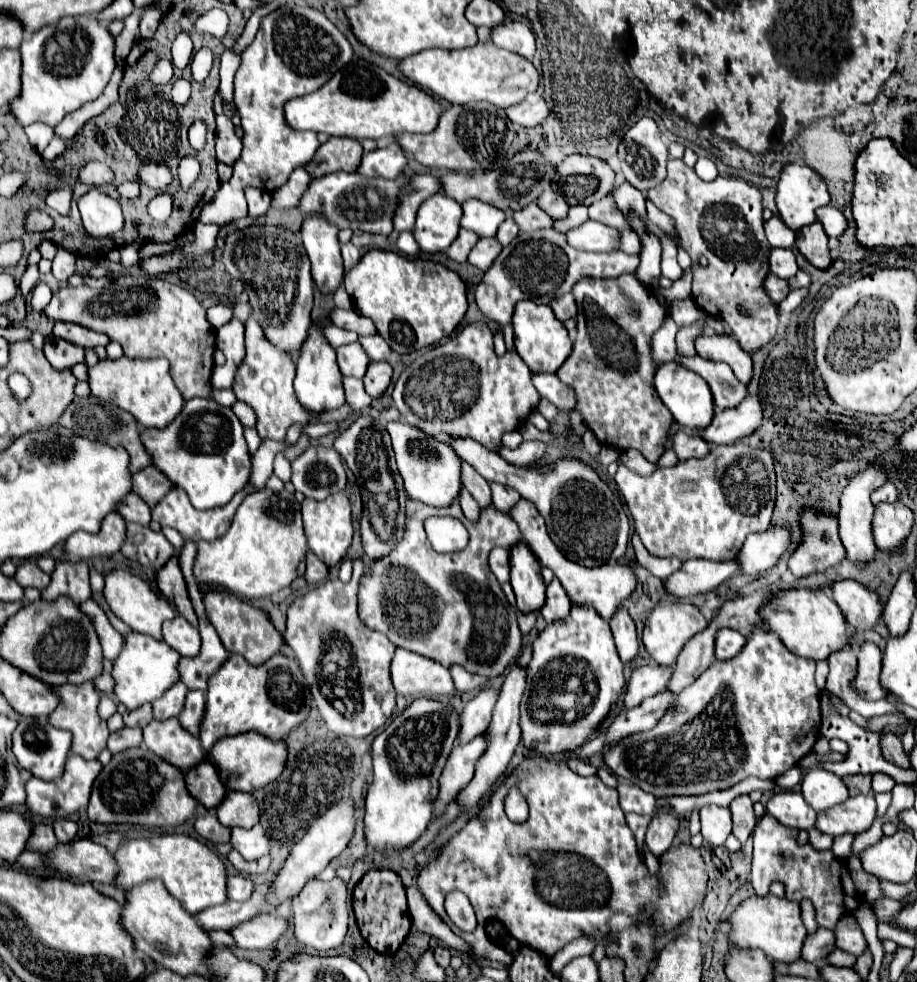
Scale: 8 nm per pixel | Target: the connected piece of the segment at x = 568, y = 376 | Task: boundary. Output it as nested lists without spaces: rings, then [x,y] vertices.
[[[622,274],[614,280],[582,278],[574,284],[572,296],[578,304],[578,338],[570,358],[560,366],[556,376],[562,380],[562,384],[574,390],[574,410],[584,416],[586,426],[596,434],[600,444],[612,446],[616,450],[636,448],[644,454],[646,460],[656,462],[666,450],[666,436],[672,426],[672,414],[668,414],[668,408],[660,402],[660,398],[656,398],[656,390],[652,390],[652,374],[656,372],[656,366],[652,366],[652,358],[648,358],[648,338],[652,338],[652,334],[660,328],[664,314],[668,314],[666,306],[658,302],[652,290],[644,290],[644,286],[636,282],[634,274]]]

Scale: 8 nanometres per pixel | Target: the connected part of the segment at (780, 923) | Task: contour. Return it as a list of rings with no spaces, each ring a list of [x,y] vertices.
[[[778,896],[746,898],[730,916],[730,944],[736,948],[762,950],[774,962],[794,962],[800,958],[800,946],[806,938],[806,928],[800,918],[800,904]]]

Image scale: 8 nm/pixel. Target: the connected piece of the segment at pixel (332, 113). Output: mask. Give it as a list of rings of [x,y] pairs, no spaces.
[[[358,58],[338,70],[318,90],[284,104],[284,118],[290,128],[324,132],[328,136],[348,136],[356,140],[378,140],[382,136],[398,136],[404,132],[428,132],[436,128],[436,118],[440,118],[440,114],[440,104],[424,90]]]

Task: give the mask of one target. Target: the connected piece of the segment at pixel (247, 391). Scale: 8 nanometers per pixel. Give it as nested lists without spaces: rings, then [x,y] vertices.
[[[250,316],[246,322],[246,358],[240,364],[232,390],[236,394],[236,400],[246,402],[252,406],[256,414],[256,430],[262,440],[284,440],[288,428],[292,424],[308,424],[310,414],[304,412],[300,406],[292,382],[294,382],[294,372],[296,366],[288,362],[288,354],[280,354],[266,338],[264,332],[260,330],[260,324]]]

